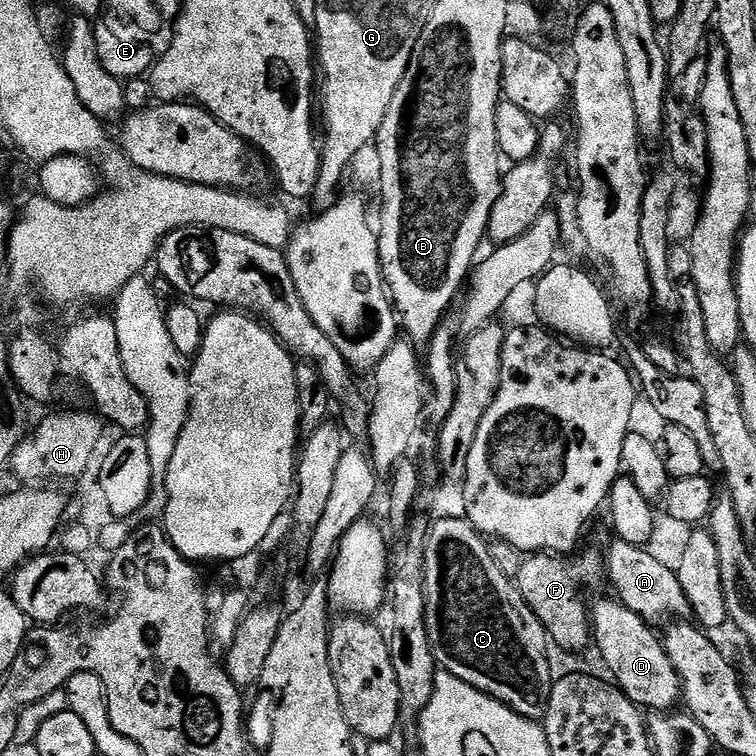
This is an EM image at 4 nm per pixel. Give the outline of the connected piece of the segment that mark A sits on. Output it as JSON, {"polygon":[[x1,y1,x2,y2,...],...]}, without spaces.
{"polygon":[[619,538,613,541,608,548,608,556,606,552,606,577,612,582,621,604,653,626,667,626,693,615,691,603,675,571,658,562,647,547,639,548]]}

